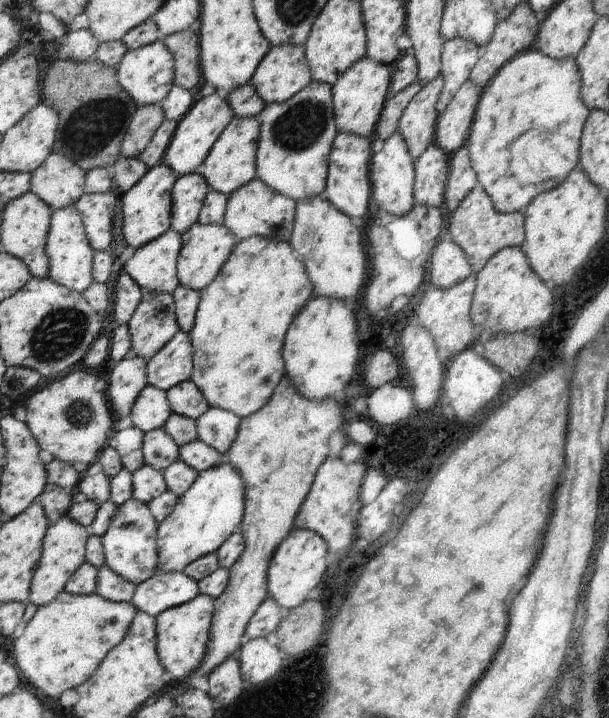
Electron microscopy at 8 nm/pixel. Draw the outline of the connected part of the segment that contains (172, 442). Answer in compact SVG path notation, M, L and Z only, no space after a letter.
M165 428L146 432L144 438L144 456L146 464L164 472L180 459L181 447L178 441Z

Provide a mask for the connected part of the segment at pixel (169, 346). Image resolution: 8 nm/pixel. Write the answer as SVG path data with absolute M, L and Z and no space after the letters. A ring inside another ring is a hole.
M179 331L153 359L148 361L148 382L168 391L188 381L194 372L194 344L190 333Z

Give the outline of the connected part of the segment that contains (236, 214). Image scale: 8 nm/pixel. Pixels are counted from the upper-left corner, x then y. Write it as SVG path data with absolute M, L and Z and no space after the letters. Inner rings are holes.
M254 178L230 195L224 224L241 241L254 236L262 236L271 240L290 242L291 235L294 234L297 207L295 199L277 192L263 180Z

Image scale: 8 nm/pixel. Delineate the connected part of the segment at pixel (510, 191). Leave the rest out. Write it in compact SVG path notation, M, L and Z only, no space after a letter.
M533 48L505 64L489 88L484 89L466 145L473 168L479 172L478 181L500 213L525 211L536 196L557 189L579 166L582 138L591 112L582 97L582 86L582 74L575 58L557 60Z

